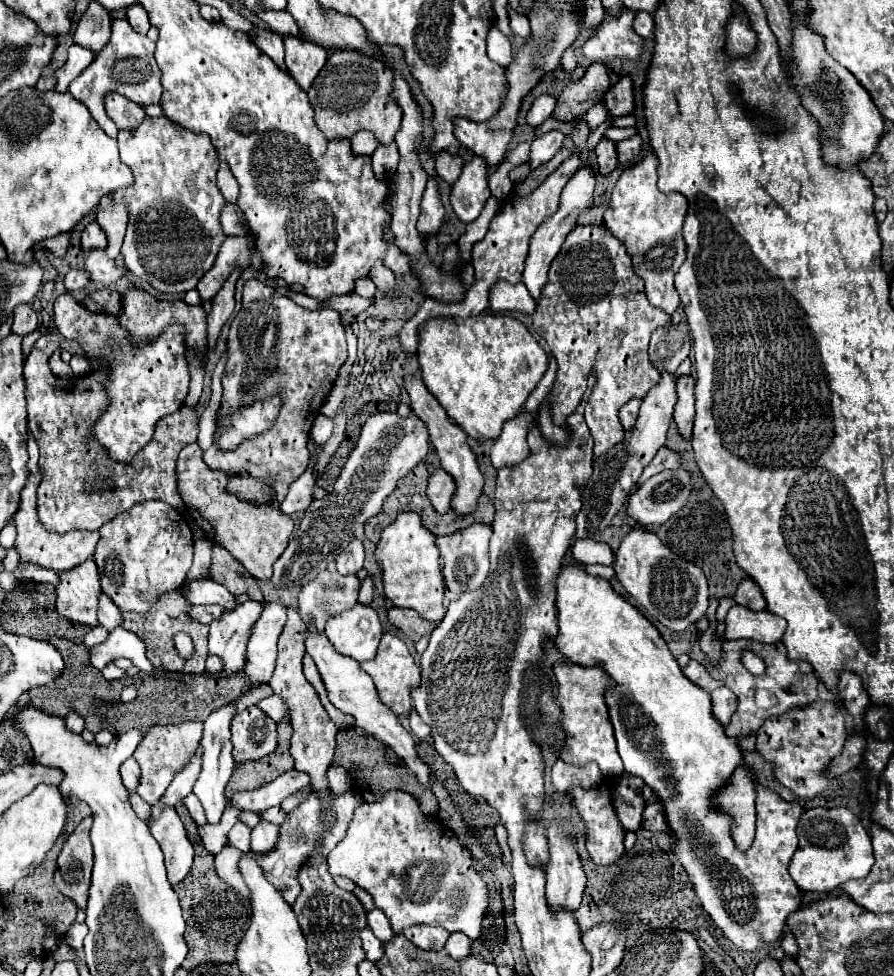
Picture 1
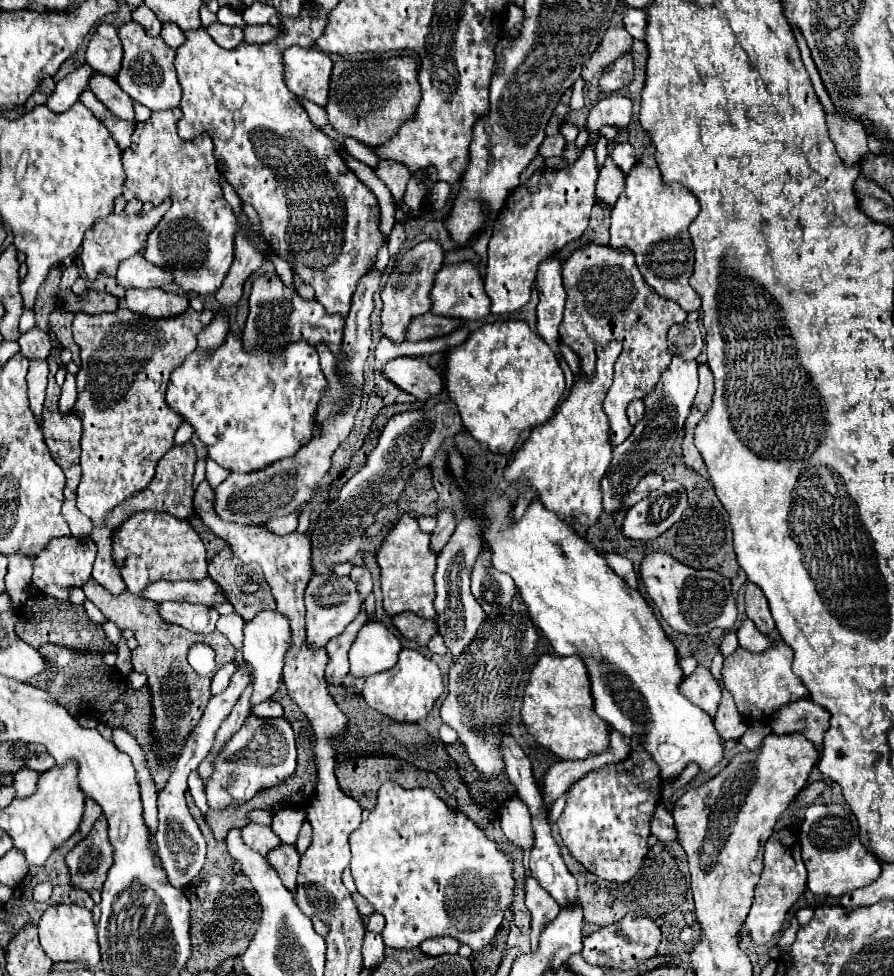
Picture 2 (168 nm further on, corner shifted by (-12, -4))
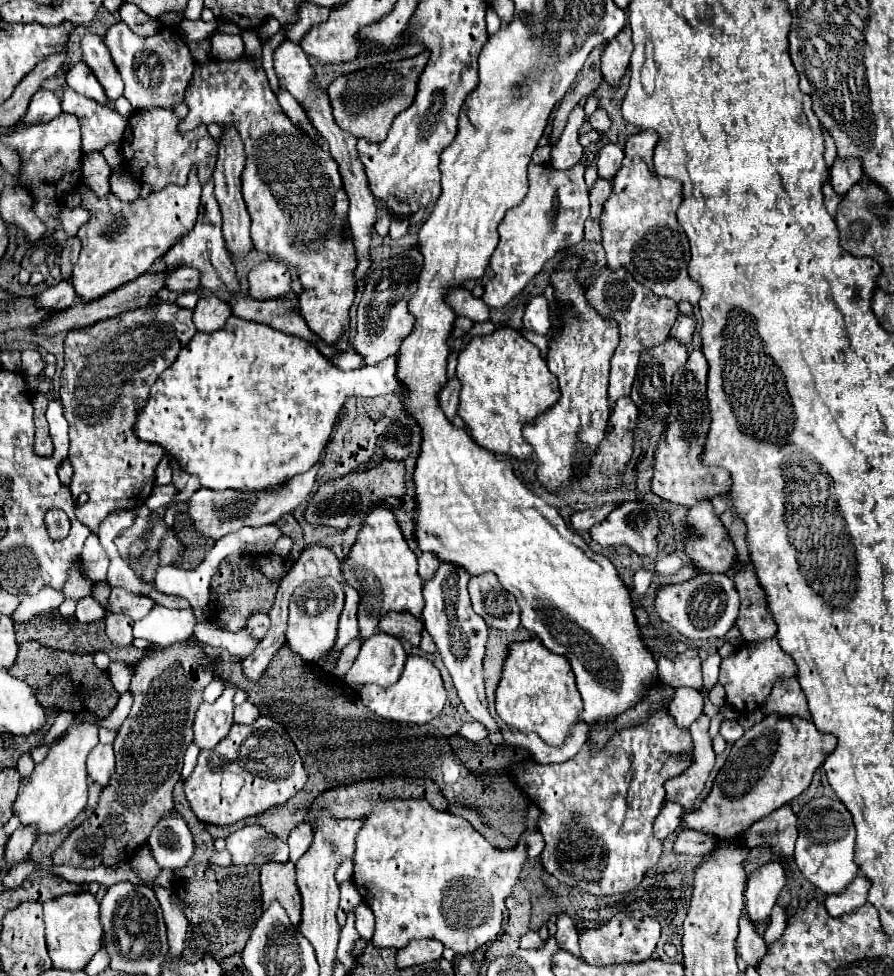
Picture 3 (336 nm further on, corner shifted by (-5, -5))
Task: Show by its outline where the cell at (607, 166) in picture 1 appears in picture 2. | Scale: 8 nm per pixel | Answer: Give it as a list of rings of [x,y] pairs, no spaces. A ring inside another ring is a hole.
[[[608,157],[604,167],[600,169],[600,177],[596,183],[596,203],[612,207],[622,191],[624,191],[624,173],[618,171],[618,167]]]

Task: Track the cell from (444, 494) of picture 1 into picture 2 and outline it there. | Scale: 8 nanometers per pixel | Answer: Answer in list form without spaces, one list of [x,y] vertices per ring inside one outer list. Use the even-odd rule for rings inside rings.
[[[442,511],[442,513],[438,515],[438,525],[436,525],[434,533],[432,533],[432,541],[430,541],[430,543],[432,543],[432,551],[440,553],[442,547],[448,543],[450,535],[454,533],[454,529],[456,529],[456,519],[454,519],[454,515],[452,515],[450,511]]]

